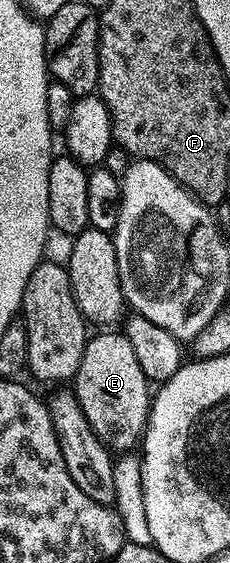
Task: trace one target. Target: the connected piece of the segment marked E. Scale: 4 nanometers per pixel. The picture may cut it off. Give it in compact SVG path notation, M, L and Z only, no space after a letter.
M101 330L98 336L90 335L86 339L79 370L71 381L71 391L97 439L114 453L125 454L128 448L136 449L145 435L145 426L149 423L151 383L144 376L126 333L113 331L117 330Z

